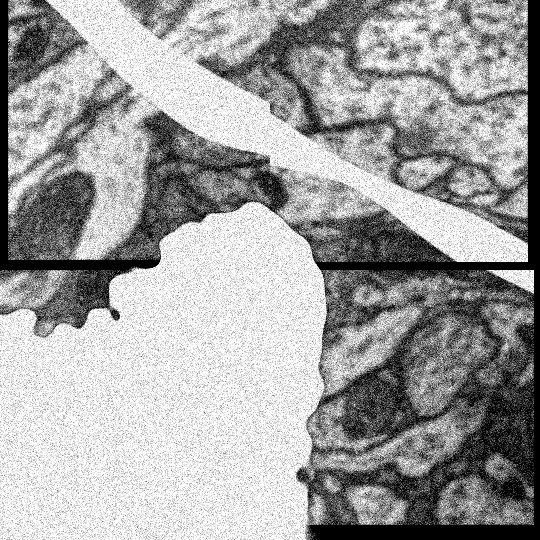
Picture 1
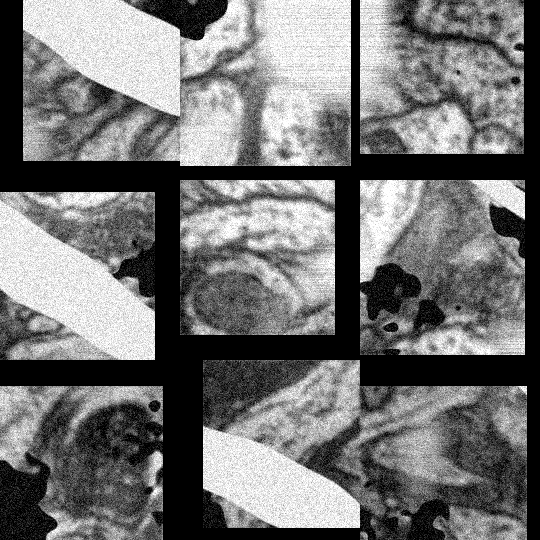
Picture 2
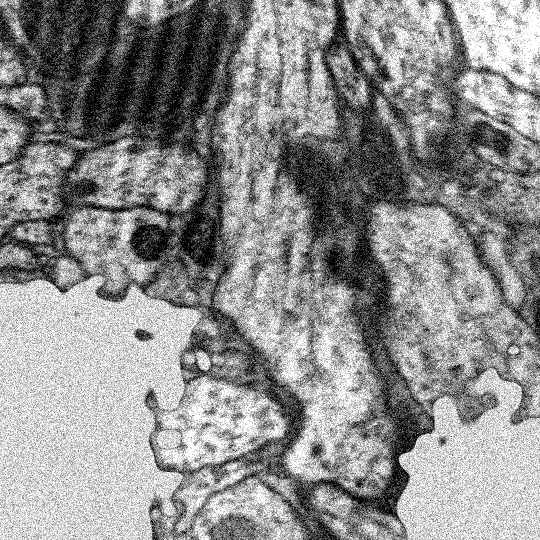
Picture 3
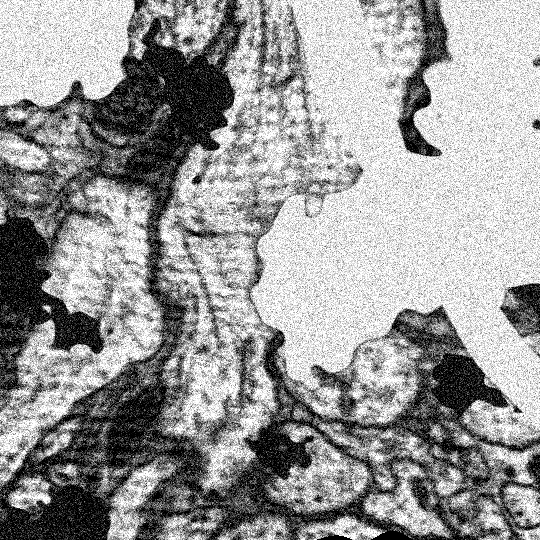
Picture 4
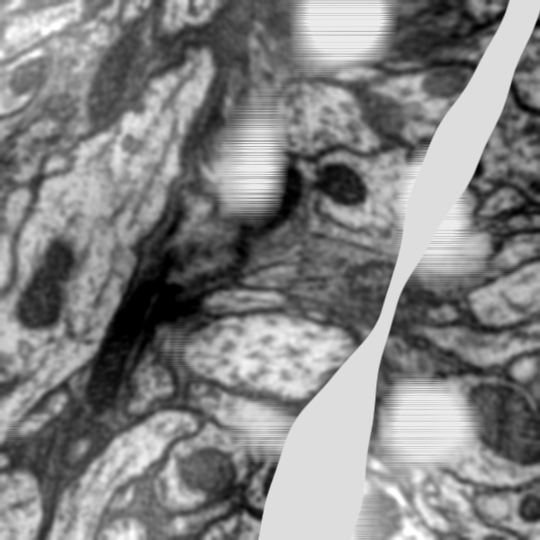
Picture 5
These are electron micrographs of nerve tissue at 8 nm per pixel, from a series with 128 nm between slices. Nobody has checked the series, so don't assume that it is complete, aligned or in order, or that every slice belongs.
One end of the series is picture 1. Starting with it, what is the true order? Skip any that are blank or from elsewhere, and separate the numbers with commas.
1, 2, 5, 3, 4

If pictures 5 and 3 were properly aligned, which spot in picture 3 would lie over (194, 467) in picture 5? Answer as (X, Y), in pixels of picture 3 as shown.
(272, 529)

